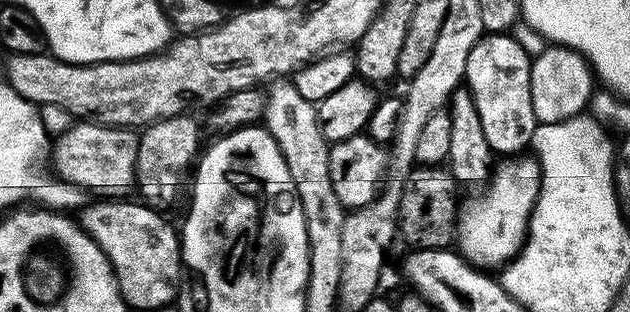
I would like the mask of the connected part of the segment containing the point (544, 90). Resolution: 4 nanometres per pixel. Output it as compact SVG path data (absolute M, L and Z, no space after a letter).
M546 46L542 53L531 59L530 81L532 110L539 124L555 124L583 115L596 91L596 77L584 57L561 46Z

